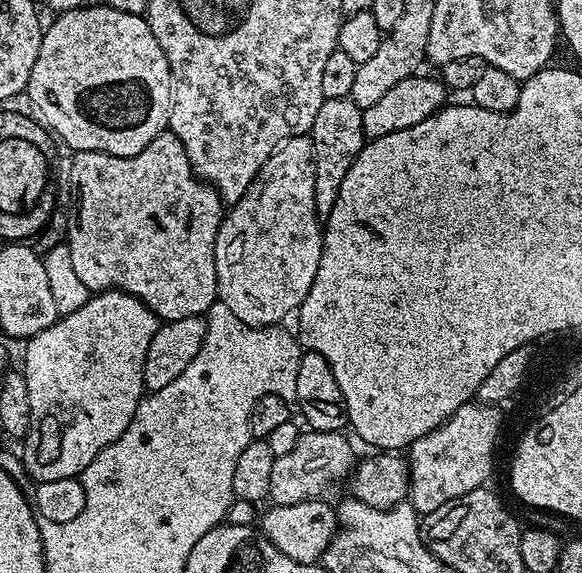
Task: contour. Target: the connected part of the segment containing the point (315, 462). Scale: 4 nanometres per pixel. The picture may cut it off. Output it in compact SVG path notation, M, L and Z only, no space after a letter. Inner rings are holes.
M305 431L298 438L294 450L276 458L274 470L270 470L268 500L273 505L315 500L323 497L324 491L334 487L343 476L344 479L351 477L358 455L346 437L344 432Z

